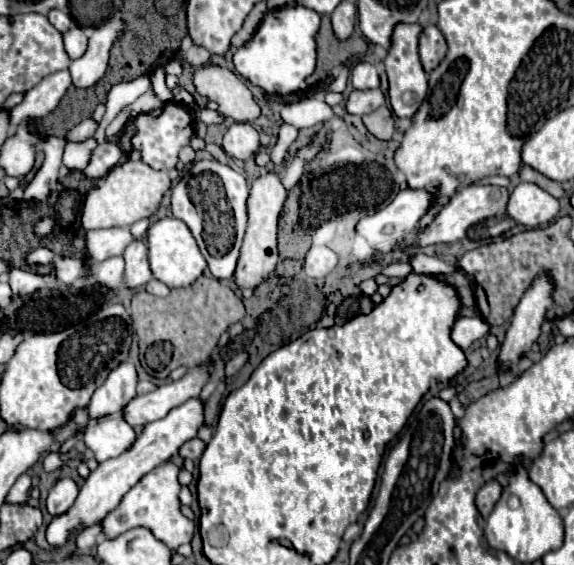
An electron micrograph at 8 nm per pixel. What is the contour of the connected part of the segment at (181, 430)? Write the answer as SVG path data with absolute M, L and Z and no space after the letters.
M198 397L188 399L184 405L172 409L164 419L148 423L144 427L144 431L132 443L132 449L124 451L120 457L100 463L90 473L90 477L84 481L84 487L80 489L80 495L78 495L76 503L70 507L70 511L60 517L54 517L52 523L48 525L48 529L46 529L48 543L52 547L60 547L66 543L68 535L72 531L76 531L78 527L88 527L88 525L102 521L112 509L116 509L122 495L128 493L128 489L132 489L132 485L136 485L136 481L140 481L140 477L148 475L156 465L162 465L164 461L168 461L172 455L178 453L178 449L186 441L194 439L198 429L202 427L202 423L204 423L204 401Z

